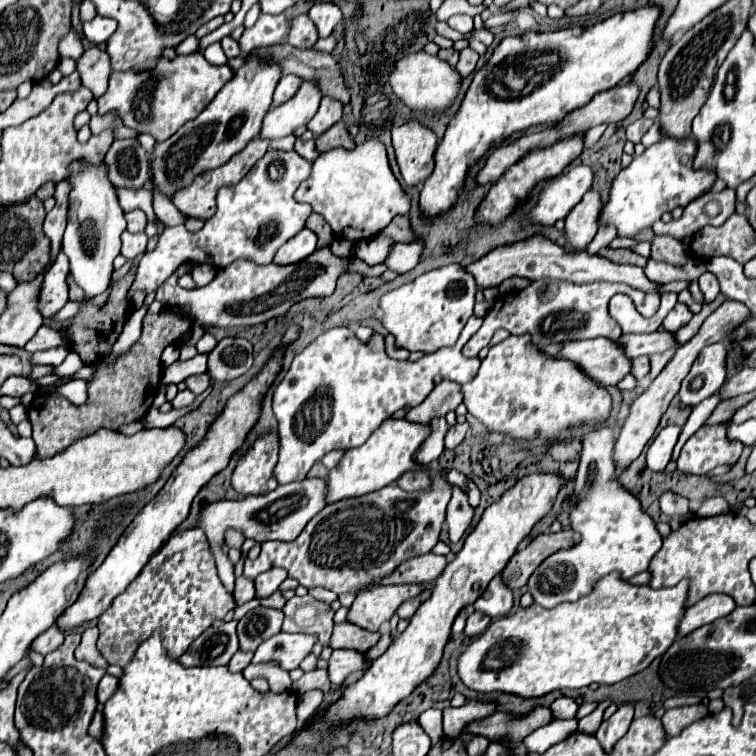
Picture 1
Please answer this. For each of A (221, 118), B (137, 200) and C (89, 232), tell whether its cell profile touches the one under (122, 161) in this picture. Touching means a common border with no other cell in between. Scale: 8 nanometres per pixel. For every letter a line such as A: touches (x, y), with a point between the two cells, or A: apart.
A: touches (149, 171)
B: touches (129, 188)
C: touches (108, 173)

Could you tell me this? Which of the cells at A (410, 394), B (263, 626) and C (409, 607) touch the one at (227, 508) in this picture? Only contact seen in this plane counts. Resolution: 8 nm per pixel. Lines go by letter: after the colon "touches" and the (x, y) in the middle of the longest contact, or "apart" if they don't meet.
A: touches (292, 481)
B: apart
C: apart

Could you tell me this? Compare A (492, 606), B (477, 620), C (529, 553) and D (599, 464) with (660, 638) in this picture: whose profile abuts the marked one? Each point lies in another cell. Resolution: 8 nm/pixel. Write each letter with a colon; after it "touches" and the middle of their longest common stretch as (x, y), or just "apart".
A: touches (500, 617)
B: touches (483, 631)
C: apart
D: touches (582, 595)

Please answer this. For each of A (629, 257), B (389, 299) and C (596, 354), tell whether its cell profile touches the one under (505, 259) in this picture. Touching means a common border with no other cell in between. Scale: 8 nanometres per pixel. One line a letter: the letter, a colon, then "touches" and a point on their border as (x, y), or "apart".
A: touches (619, 263)
B: touches (474, 277)
C: apart

